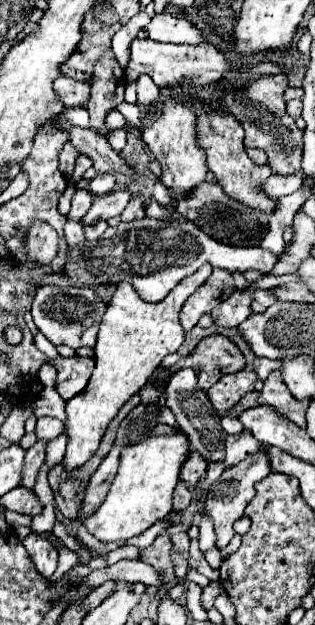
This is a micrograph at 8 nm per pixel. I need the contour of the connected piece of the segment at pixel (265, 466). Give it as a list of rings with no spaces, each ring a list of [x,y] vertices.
[[[262,449],[262,451],[254,453],[254,455],[250,455],[248,459],[244,459],[242,463],[238,463],[238,465],[234,465],[234,467],[226,469],[226,471],[220,475],[220,479],[212,483],[212,489],[210,489],[210,495],[208,495],[208,499],[206,499],[206,505],[208,505],[208,515],[212,515],[212,519],[214,519],[214,529],[216,529],[216,537],[218,537],[218,541],[216,541],[218,549],[222,549],[222,547],[226,547],[226,545],[230,543],[230,539],[234,537],[234,527],[232,527],[232,525],[234,525],[238,519],[242,519],[246,505],[248,505],[248,503],[254,499],[254,495],[256,495],[256,487],[254,487],[254,485],[256,485],[258,481],[262,481],[264,477],[268,477],[270,473],[272,473],[270,457],[268,457],[268,453]]]

